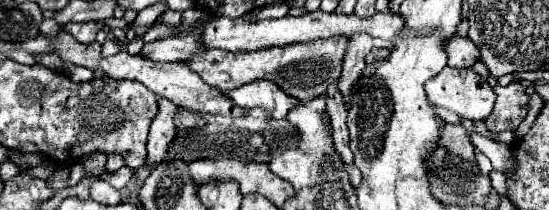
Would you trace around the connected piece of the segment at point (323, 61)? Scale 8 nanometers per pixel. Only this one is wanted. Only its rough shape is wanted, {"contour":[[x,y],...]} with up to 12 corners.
{"contour":[[348,37],[230,53],[188,67],[222,93],[268,79],[300,101],[340,79]]}

